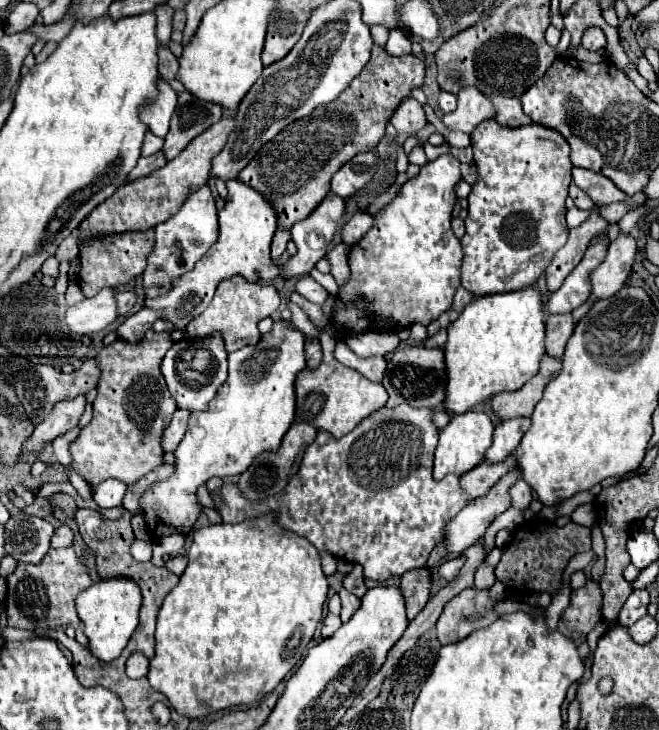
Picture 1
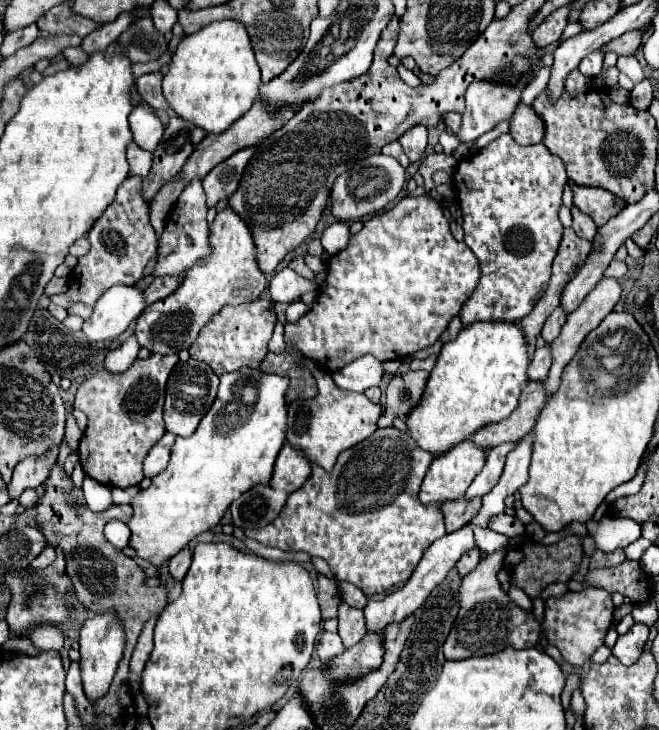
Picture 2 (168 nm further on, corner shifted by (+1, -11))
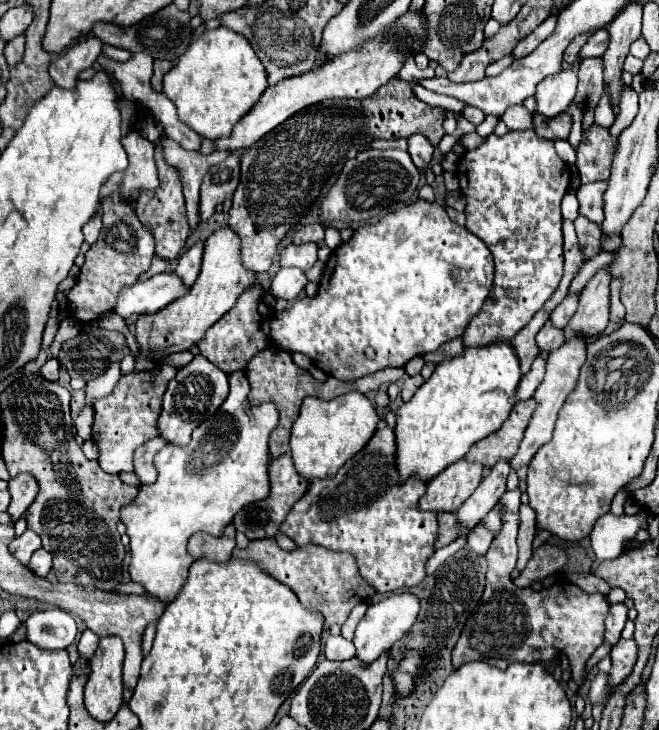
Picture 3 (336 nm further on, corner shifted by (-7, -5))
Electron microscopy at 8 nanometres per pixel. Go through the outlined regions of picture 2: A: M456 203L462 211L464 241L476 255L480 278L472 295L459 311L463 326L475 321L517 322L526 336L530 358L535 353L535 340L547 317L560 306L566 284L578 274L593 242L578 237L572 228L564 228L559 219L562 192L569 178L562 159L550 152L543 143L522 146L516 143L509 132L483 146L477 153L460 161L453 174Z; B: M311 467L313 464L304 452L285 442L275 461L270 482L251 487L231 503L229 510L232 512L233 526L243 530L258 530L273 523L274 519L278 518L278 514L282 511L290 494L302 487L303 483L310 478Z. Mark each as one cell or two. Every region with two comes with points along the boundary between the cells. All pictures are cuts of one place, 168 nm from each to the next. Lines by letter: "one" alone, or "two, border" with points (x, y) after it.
A: two, border (564, 228), (561, 241), (553, 258), (550, 278), (546, 287), (531, 309), (517, 322)
B: one

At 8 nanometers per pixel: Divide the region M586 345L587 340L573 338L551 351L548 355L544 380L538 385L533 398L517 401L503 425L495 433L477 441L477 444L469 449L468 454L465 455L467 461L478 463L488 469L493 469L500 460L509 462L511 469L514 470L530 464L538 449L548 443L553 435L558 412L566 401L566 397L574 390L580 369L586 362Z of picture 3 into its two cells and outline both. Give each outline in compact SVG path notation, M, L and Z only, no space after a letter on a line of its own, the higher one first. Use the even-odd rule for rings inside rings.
M573 338L565 341L558 349L549 353L544 380L538 385L533 396L534 402L536 403L534 413L532 413L530 422L528 422L518 452L514 454L514 458L511 458L509 462L511 469L518 470L521 466L530 464L532 457L534 457L538 449L550 441L555 429L558 412L560 412L564 401L566 401L566 397L574 390L580 369L586 362L586 345L587 340Z
M534 398L517 401L503 425L469 449L465 455L467 461L478 463L488 469L493 469L500 460L510 462L518 452L535 405Z

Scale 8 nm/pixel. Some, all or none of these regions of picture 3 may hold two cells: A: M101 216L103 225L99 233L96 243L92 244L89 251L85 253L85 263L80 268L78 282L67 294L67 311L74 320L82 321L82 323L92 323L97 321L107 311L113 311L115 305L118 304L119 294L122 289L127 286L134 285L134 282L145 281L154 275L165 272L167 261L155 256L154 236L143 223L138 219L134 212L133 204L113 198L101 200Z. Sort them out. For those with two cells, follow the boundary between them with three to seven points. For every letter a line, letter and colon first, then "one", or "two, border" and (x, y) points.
A: two, border (154, 254), (149, 268), (142, 272), (138, 279)

